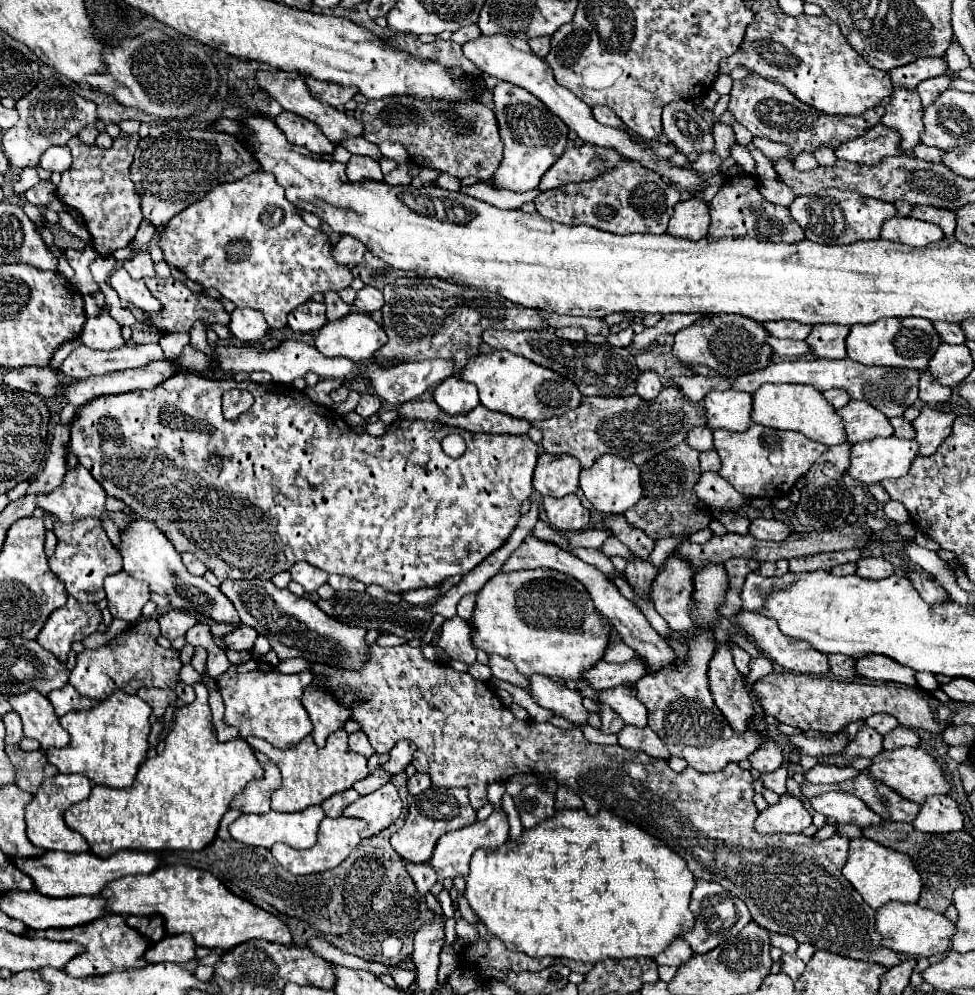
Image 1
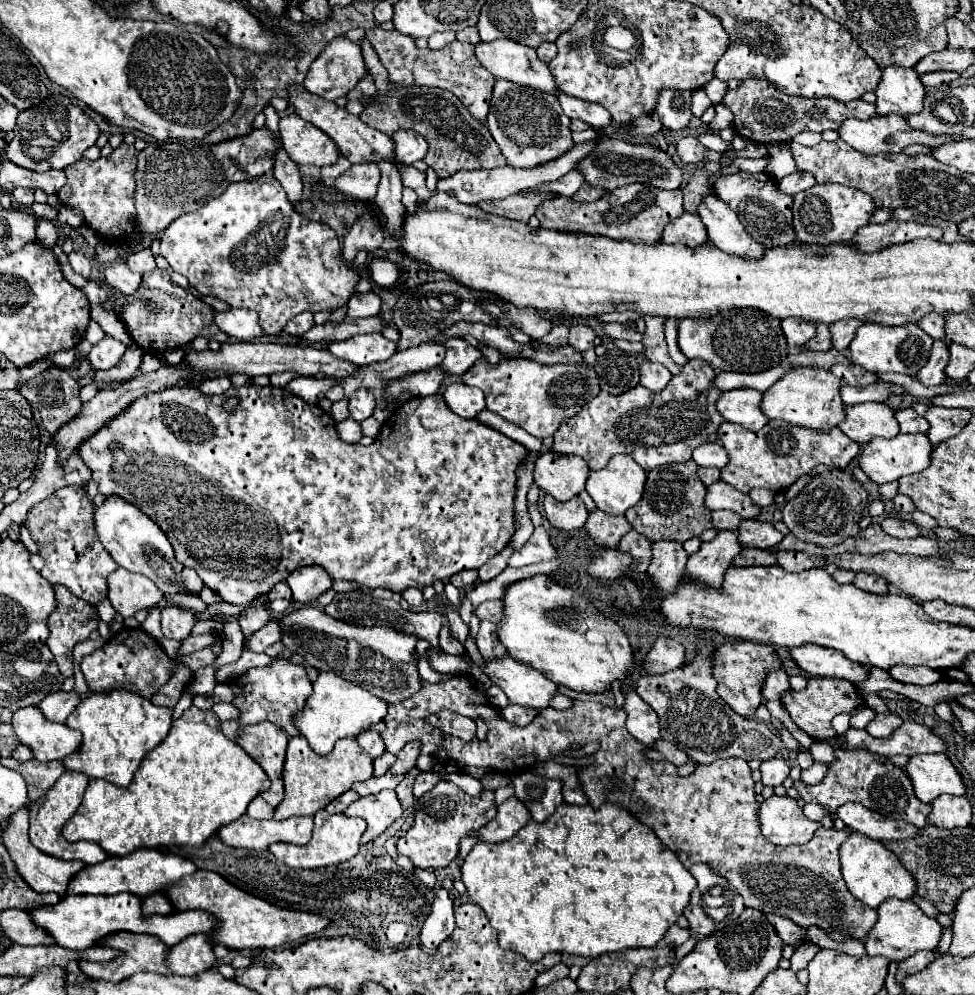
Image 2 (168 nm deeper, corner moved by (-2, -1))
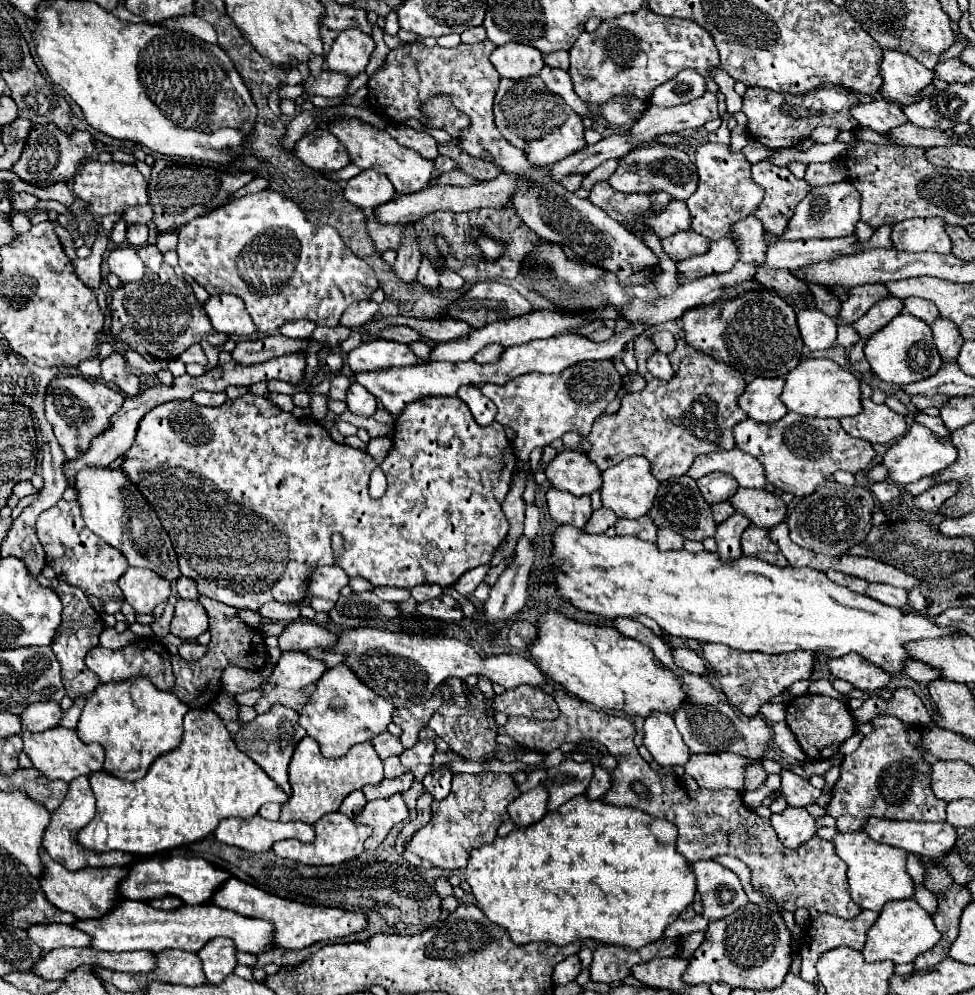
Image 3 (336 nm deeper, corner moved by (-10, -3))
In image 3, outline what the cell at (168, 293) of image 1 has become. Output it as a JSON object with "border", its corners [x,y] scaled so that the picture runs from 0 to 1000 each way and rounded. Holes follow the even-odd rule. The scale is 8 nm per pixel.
{"border":[[[175,271],[169,275],[153,273],[147,281],[128,285],[124,291],[118,291],[114,302],[114,316],[114,336],[118,336],[120,342],[136,348],[143,356],[155,356],[161,362],[179,362],[196,346],[208,342],[218,348],[227,348],[235,342],[233,336],[218,332],[212,316],[208,314],[208,306],[202,304],[194,283],[179,277]]]}

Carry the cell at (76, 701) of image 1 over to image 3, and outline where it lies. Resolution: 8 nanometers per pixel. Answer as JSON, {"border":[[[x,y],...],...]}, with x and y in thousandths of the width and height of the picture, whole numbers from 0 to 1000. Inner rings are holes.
{"border":[[[34,706],[22,718],[24,734],[46,736],[50,732],[56,732],[56,730],[61,730],[65,718],[67,716],[63,714],[61,706]]]}

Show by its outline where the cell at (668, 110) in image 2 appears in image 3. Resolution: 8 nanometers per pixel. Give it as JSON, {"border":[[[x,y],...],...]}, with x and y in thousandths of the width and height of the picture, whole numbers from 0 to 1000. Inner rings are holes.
{"border":[[[701,70],[686,82],[672,88],[668,96],[668,105],[672,107],[696,107],[707,105],[709,101],[723,94],[723,80],[717,72]]]}

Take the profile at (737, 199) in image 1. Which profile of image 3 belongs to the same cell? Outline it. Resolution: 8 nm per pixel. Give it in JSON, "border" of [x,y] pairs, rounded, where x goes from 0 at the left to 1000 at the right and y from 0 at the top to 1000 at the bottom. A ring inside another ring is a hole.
{"border":[[[787,161],[772,165],[770,177],[774,179],[774,185],[785,191],[783,205],[774,209],[772,217],[783,225],[787,233],[803,237],[803,229],[807,229],[807,221],[811,221],[811,213],[832,189],[826,181],[815,179],[809,169],[787,165]]]}

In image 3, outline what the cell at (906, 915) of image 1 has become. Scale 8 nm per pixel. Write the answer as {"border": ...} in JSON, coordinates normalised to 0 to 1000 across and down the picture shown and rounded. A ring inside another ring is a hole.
{"border":[[[938,903],[932,905],[916,905],[910,907],[899,923],[899,927],[889,937],[889,947],[885,953],[885,961],[889,967],[914,965],[918,969],[936,967],[943,959],[955,955],[963,945],[963,935],[957,929],[957,923],[941,909]]]}

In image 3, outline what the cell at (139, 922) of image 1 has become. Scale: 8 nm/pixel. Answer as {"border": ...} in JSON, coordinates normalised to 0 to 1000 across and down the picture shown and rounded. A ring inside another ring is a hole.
{"border":[[[169,901],[169,903],[159,903],[153,907],[157,913],[163,913],[163,915],[179,915],[184,911],[188,911],[188,907],[179,901]]]}

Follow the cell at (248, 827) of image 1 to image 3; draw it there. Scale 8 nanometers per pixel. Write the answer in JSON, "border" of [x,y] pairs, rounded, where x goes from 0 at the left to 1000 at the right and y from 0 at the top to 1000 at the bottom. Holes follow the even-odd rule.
{"border":[[[259,820],[259,822],[231,822],[225,826],[225,832],[221,834],[221,842],[229,848],[235,848],[235,850],[243,850],[247,854],[253,854],[253,856],[272,856],[276,854],[282,846],[286,844],[294,844],[294,842],[303,842],[303,844],[309,844],[309,846],[319,846],[323,844],[323,832],[313,828],[313,826],[276,826],[268,820]]]}

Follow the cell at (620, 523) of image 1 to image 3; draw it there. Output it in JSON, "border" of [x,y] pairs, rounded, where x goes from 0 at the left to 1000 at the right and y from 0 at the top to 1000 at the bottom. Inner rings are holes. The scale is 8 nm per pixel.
{"border":[[[616,511],[616,513],[608,515],[608,519],[604,521],[604,525],[600,529],[600,535],[631,539],[631,525],[633,525],[631,515],[627,515],[623,511]]]}

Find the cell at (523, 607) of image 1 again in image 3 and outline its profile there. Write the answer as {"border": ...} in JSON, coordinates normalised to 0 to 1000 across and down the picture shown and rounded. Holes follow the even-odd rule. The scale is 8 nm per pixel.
{"border":[[[573,613],[555,617],[551,631],[553,643],[545,647],[549,667],[582,695],[616,714],[639,714],[645,720],[666,720],[670,714],[688,718],[703,702],[694,679],[680,671],[662,647],[631,635],[631,631],[598,627]]]}

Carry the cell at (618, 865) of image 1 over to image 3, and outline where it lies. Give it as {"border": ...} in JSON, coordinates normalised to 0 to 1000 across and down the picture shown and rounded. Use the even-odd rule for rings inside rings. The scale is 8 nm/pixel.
{"border":[[[590,800],[569,816],[561,816],[541,832],[528,832],[518,842],[487,852],[477,872],[477,884],[491,913],[504,927],[524,939],[528,949],[563,947],[582,951],[590,945],[610,945],[641,953],[659,953],[676,945],[682,933],[711,907],[713,876],[692,854],[694,832],[682,822],[670,822],[647,810],[627,810],[618,804]]]}

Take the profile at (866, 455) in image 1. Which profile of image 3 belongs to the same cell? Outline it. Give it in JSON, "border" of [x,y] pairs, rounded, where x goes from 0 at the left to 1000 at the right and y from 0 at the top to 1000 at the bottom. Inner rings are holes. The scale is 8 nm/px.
{"border":[[[936,426],[932,430],[932,434],[924,442],[920,442],[916,448],[910,450],[910,454],[906,456],[904,466],[912,474],[910,476],[912,484],[928,488],[932,484],[941,484],[947,478],[955,478],[959,474],[965,474],[967,470],[977,466],[979,460],[982,460],[982,452],[979,452],[979,448],[977,448],[977,444],[973,440],[963,440],[955,432],[951,432],[949,428]]]}

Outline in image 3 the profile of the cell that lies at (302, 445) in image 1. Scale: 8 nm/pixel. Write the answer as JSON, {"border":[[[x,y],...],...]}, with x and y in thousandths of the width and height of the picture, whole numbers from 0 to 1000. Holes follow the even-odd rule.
{"border":[[[251,396],[243,402],[233,402],[225,410],[212,410],[204,408],[198,402],[177,402],[171,406],[163,406],[163,410],[157,410],[147,418],[141,430],[141,438],[136,448],[128,454],[128,462],[124,470],[130,474],[130,480],[143,490],[143,494],[151,501],[151,505],[157,509],[161,515],[169,535],[173,537],[177,551],[184,561],[184,573],[188,579],[194,579],[202,585],[202,591],[208,599],[214,599],[216,603],[229,605],[233,609],[241,611],[253,611],[253,613],[264,613],[276,603],[286,603],[286,605],[307,605],[313,601],[315,585],[321,575],[321,571],[331,568],[350,569],[358,581],[370,579],[378,583],[383,589],[401,589],[401,591],[415,591],[422,593],[426,587],[436,587],[444,585],[450,587],[452,591],[465,589],[479,573],[502,567],[508,553],[514,549],[514,545],[520,539],[522,525],[514,513],[514,505],[520,498],[524,490],[524,478],[530,470],[530,460],[526,454],[526,446],[518,440],[516,426],[506,424],[504,428],[491,428],[487,426],[483,414],[479,414],[479,408],[475,402],[469,398],[465,400],[452,400],[444,398],[438,402],[426,402],[426,406],[419,406],[411,418],[404,425],[405,438],[403,438],[403,450],[397,456],[397,460],[391,464],[391,470],[397,478],[397,494],[389,501],[383,503],[376,496],[378,488],[378,476],[387,470],[387,464],[371,452],[364,452],[354,446],[346,446],[335,430],[323,422],[307,422],[298,414],[288,412],[282,408],[276,400],[262,398],[262,396]],[[342,537],[352,539],[352,557],[344,561],[339,553],[339,539]]]}

